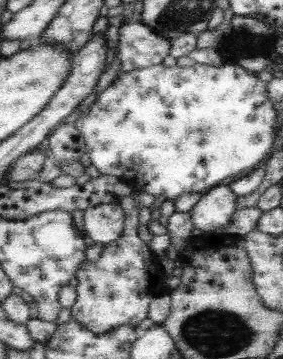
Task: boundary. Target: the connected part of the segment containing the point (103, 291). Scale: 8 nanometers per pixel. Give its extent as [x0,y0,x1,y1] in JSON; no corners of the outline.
[71,194,166,333]

